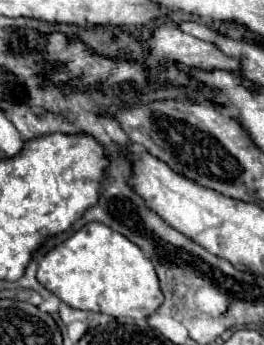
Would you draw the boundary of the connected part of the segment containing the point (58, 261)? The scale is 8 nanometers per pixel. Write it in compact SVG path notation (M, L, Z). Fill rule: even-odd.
M102 223L84 225L70 239L46 253L36 277L66 305L82 311L106 313L114 319L146 321L162 305L160 281L152 261L138 245Z

